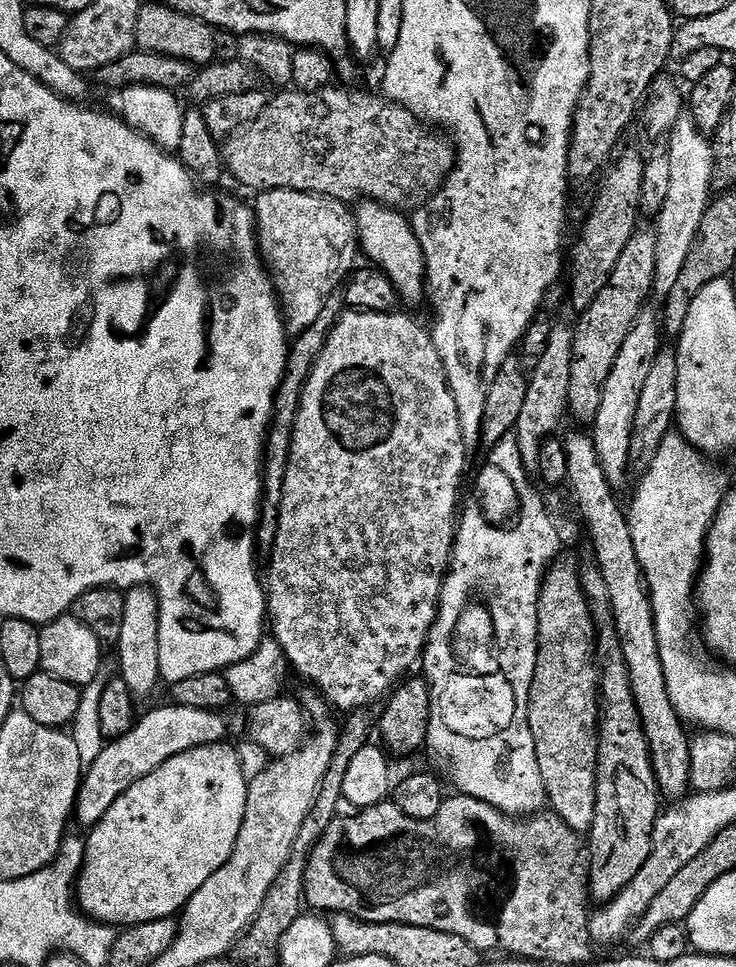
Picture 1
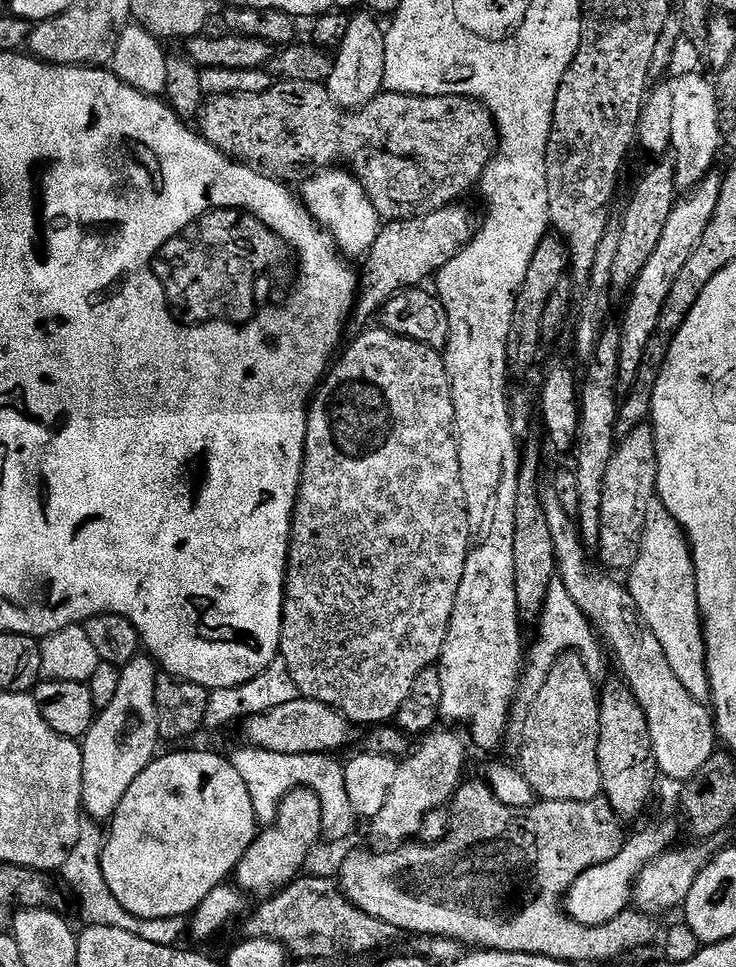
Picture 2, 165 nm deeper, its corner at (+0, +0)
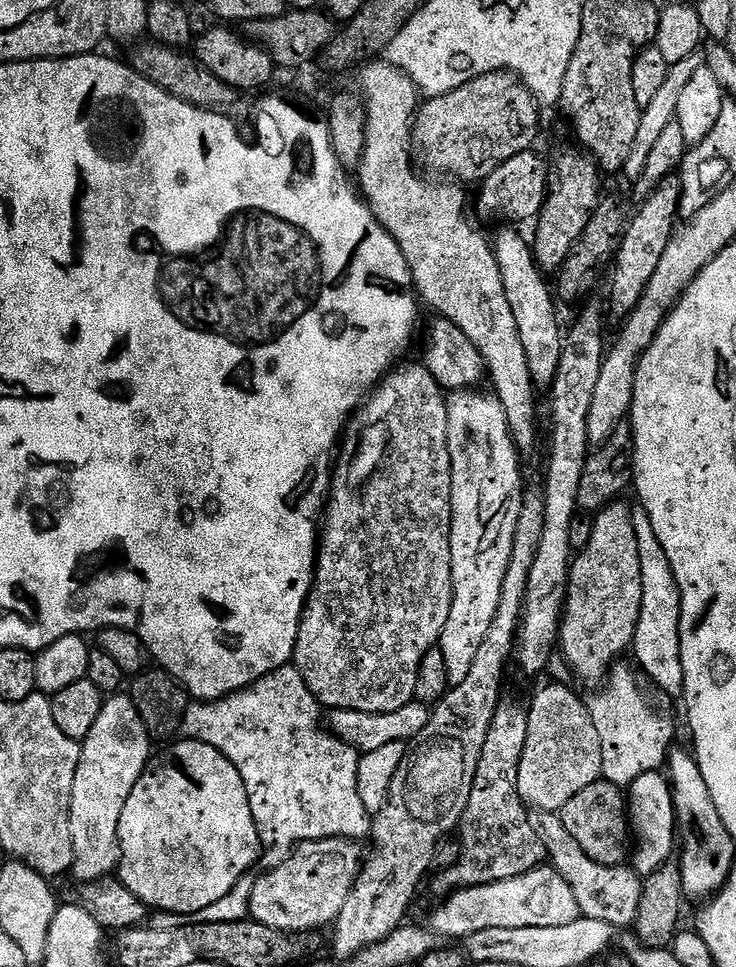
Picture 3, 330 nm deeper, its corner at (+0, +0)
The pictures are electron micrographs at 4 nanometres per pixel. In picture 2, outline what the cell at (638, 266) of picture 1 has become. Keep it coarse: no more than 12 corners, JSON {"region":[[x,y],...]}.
{"region":[[656,162],[619,225],[611,287],[631,289],[678,199],[676,169]]}

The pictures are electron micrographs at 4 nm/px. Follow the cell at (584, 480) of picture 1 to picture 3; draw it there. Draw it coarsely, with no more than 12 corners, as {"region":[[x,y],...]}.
{"region":[[515,227],[494,236],[530,378],[551,389],[564,336],[557,297]]}

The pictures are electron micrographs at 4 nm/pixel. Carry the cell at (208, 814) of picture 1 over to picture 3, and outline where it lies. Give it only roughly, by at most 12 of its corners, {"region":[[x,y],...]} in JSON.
{"region":[[172,742],[118,822],[118,878],[192,916],[256,864],[242,774]]}

